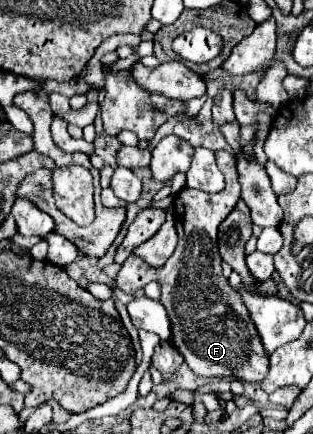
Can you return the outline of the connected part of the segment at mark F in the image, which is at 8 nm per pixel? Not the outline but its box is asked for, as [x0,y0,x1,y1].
[114,151,268,381]

